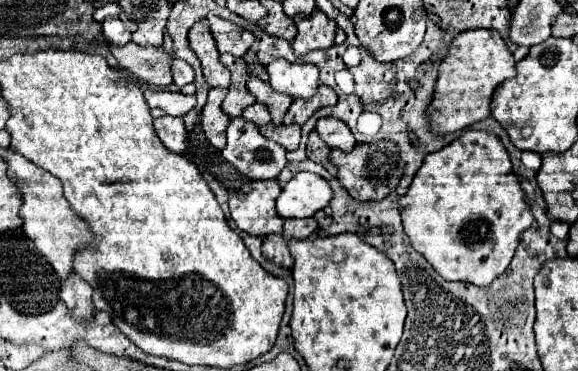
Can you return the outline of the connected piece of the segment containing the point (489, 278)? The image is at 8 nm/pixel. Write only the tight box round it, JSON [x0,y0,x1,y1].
[400,131,534,285]

